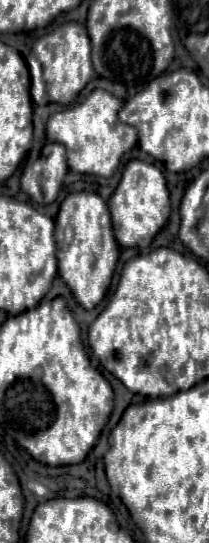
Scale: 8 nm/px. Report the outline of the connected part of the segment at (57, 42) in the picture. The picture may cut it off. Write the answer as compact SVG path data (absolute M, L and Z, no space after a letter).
M66 23L60 29L40 37L26 58L30 73L30 95L36 105L72 103L94 75L90 61L90 39L80 23Z

